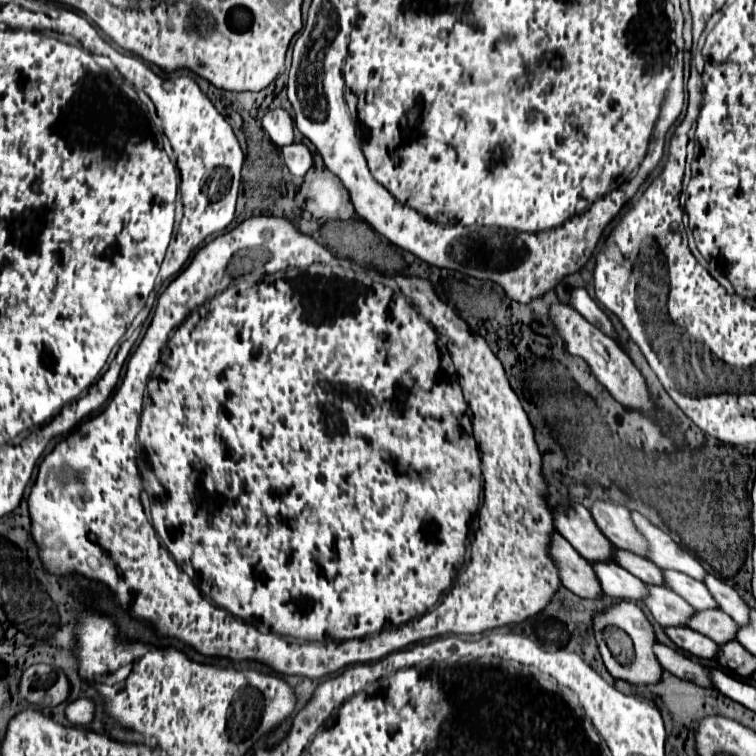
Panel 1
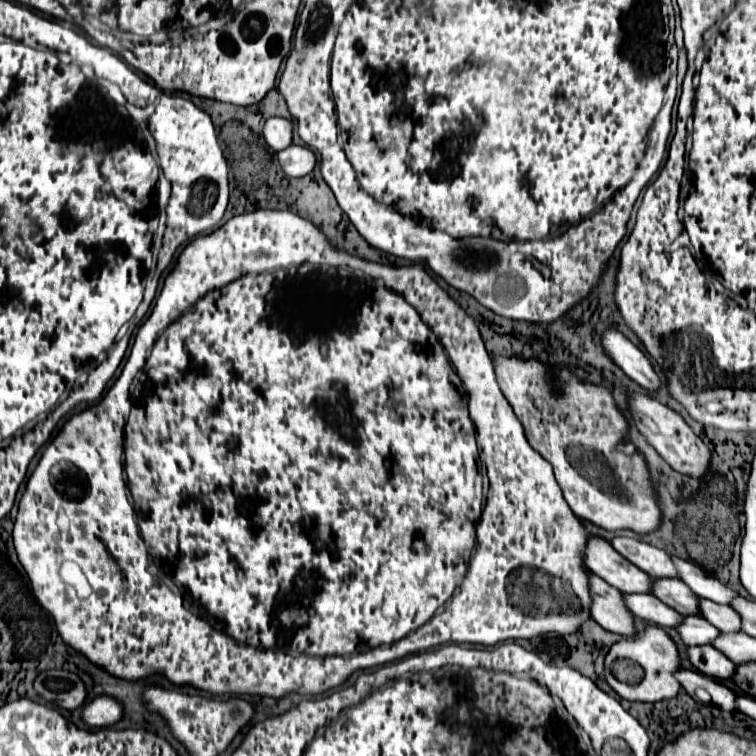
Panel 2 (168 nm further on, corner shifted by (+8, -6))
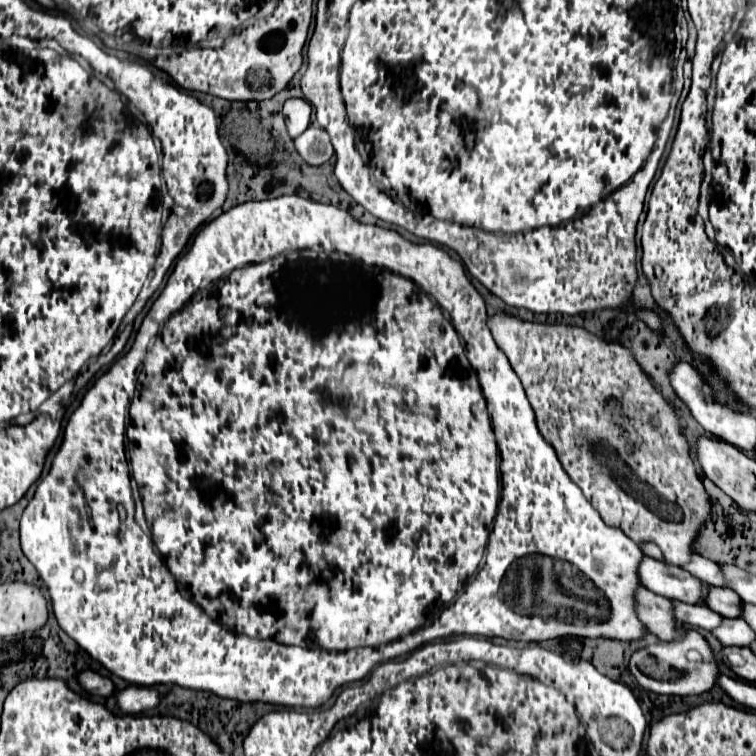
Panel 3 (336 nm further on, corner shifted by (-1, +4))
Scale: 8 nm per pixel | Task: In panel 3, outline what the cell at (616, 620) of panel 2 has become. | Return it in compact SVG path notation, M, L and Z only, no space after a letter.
M641 587L637 591L637 615L645 621L647 629L657 635L661 641L675 639L677 619L673 613L673 601L661 595L651 593L649 589Z

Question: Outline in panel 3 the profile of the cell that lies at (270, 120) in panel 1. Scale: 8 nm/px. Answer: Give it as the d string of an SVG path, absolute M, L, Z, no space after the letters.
M287 99L283 107L289 135L299 137L311 123L311 105L305 99Z

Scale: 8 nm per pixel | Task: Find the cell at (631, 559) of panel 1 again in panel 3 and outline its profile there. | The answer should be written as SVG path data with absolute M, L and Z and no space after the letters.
M709 587L709 595L705 597L705 605L709 605L713 611L721 613L723 617L741 617L741 597L737 597L735 591L725 587Z

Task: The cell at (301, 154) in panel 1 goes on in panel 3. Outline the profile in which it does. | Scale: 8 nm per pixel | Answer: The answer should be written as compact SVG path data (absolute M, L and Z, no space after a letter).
M309 127L305 129L297 139L295 147L299 155L309 163L309 165L323 165L331 159L333 155L333 145L329 139L329 133L321 127Z

